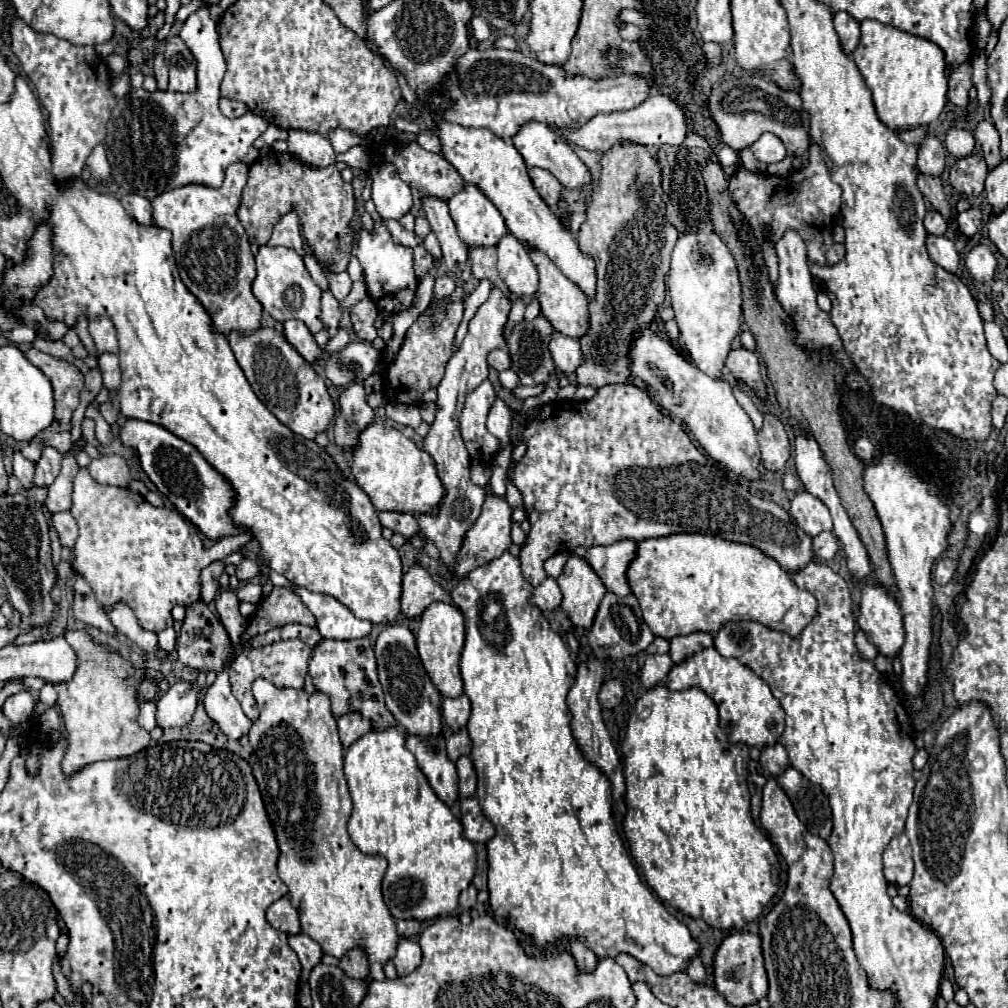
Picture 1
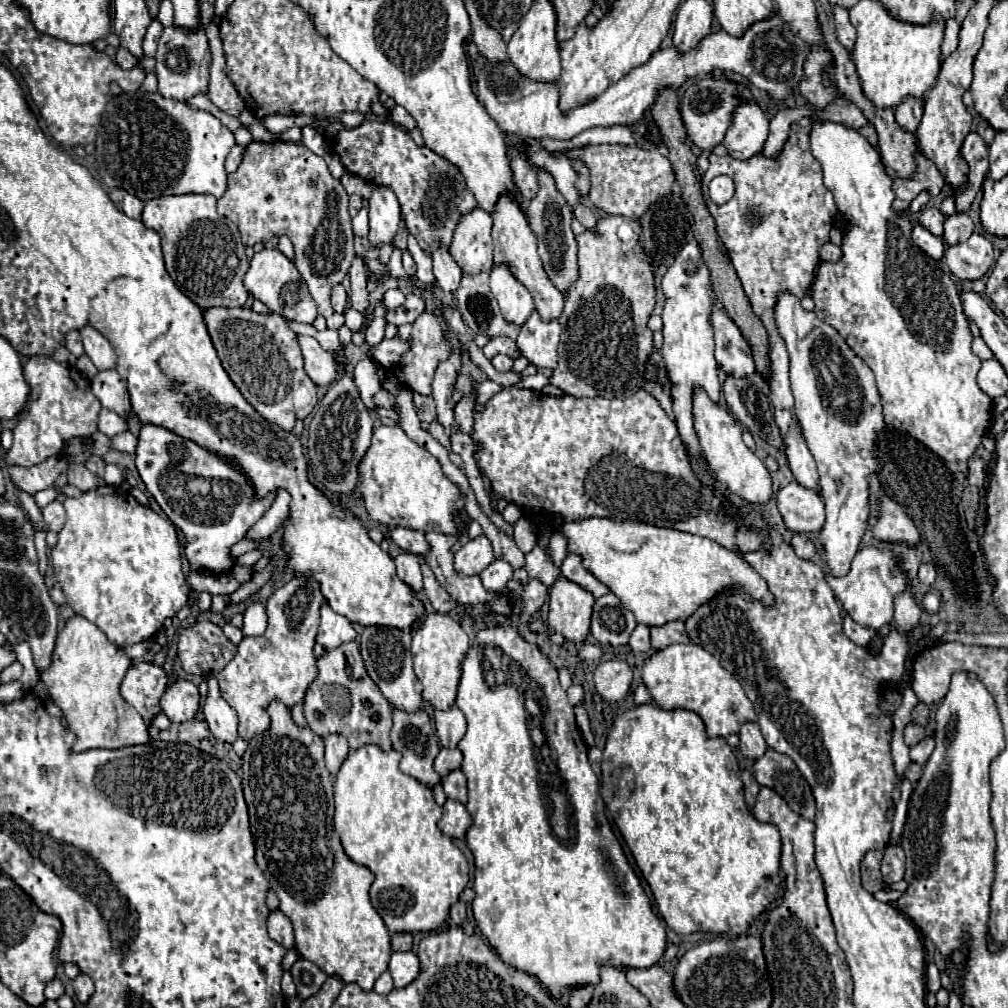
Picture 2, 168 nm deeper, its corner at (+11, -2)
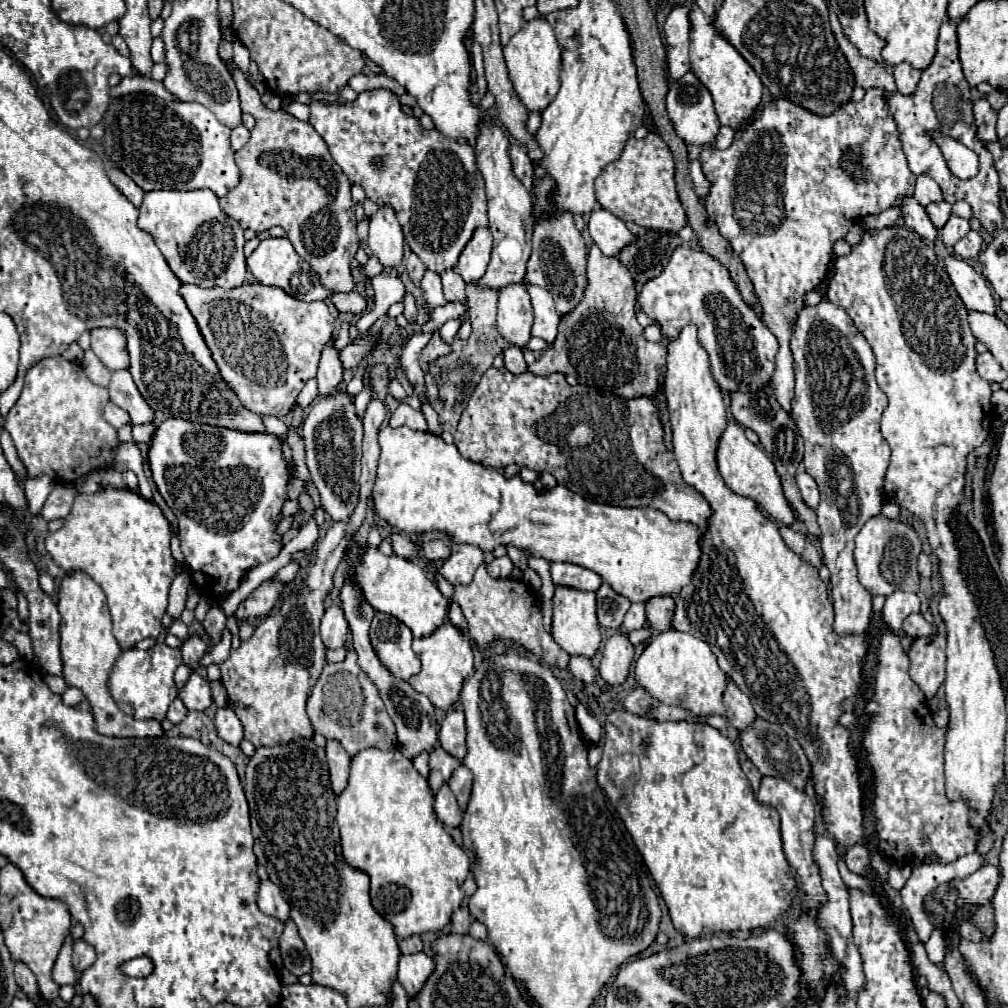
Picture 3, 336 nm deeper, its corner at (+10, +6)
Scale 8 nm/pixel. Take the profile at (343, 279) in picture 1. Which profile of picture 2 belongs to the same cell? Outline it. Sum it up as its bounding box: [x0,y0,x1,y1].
[332,284,346,312]

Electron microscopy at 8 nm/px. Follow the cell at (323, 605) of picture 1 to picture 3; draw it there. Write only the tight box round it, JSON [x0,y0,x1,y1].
[321,606,347,650]

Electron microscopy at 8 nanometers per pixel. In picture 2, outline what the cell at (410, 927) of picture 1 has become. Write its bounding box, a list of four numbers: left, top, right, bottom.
[392,932,412,950]

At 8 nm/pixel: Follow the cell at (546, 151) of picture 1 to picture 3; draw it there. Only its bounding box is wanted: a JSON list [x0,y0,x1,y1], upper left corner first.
[589,208,635,256]

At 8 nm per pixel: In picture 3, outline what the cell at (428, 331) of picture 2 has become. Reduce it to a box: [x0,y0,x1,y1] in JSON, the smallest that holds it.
[419,332,451,370]

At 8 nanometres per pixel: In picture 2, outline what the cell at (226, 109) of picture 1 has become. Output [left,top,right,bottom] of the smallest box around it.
[206,18,244,118]

